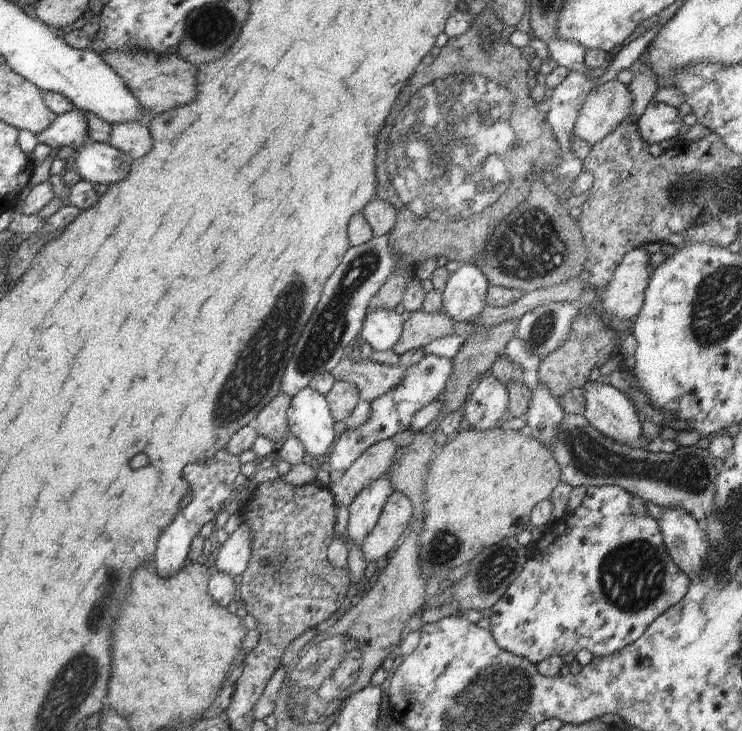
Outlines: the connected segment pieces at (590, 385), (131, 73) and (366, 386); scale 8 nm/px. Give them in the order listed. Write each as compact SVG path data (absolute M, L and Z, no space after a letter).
M588 381L584 388L585 398L585 413L586 420L596 429L600 434L606 436L607 439L613 440L621 445L629 447L636 447L637 449L646 449L646 443L642 443L642 427L640 420L640 413L636 410L631 400L614 388L610 384L597 384L594 381Z
M108 51L100 55L105 63L118 73L130 92L140 101L151 117L167 110L186 106L196 98L196 68L177 54L149 53L146 51Z
M347 357L341 359L341 361L332 369L331 375L336 381L344 381L354 384L359 392L359 400L371 403L379 396L386 394L390 389L397 387L404 376L405 369L406 368L400 364L392 366L381 365L370 361L369 358L362 358L359 362L352 362L351 357Z

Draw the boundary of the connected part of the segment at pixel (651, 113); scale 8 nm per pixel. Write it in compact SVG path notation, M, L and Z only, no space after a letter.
M652 99L646 110L639 114L637 127L640 136L651 145L678 136L683 124L676 107Z

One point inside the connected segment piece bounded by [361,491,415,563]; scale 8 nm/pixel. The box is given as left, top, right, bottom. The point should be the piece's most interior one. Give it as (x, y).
(396, 517)

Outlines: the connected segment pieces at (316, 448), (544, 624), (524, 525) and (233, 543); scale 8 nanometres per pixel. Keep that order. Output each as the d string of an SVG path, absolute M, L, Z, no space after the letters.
M312 387L303 388L292 397L287 415L290 434L300 440L314 458L326 454L332 442L336 442L336 422L327 398Z
M618 485L588 487L580 506L574 511L564 514L561 519L564 520L564 524L568 528L562 534L558 534L552 544L546 546L546 552L544 552L544 536L542 536L540 542L536 540L536 546L531 550L531 555L525 562L520 576L508 586L502 598L498 599L491 608L492 615L489 618L491 626L488 630L492 633L495 643L508 652L530 660L532 664L538 664L540 661L551 656L561 656L564 658L566 654L578 652L582 648L590 650L594 657L608 656L613 652L621 651L622 648L635 643L642 636L646 628L648 628L648 625L652 624L663 612L678 604L686 596L691 581L689 576L686 576L678 568L678 565L674 564L672 557L668 554L659 524L648 513L646 503L641 498L630 494Z
M463 428L458 433L457 437L452 438L443 447L440 447L439 452L429 466L428 476L425 482L424 497L422 498L425 502L423 506L423 522L421 526L422 530L418 532L418 544L420 576L426 583L432 576L436 576L440 581L447 579L452 569L464 564L464 562L471 561L481 553L482 549L490 548L490 546L494 546L494 544L504 540L504 538L516 537L521 532L524 532L524 530L532 530L532 509L540 501L550 499L552 490L561 481L560 467L555 461L552 450L544 446L538 439L529 436L521 430L496 428L489 431L477 431L476 429Z
M243 522L223 544L220 544L219 553L213 559L218 570L232 575L233 578L242 574L251 557L252 542L251 528L248 523Z

